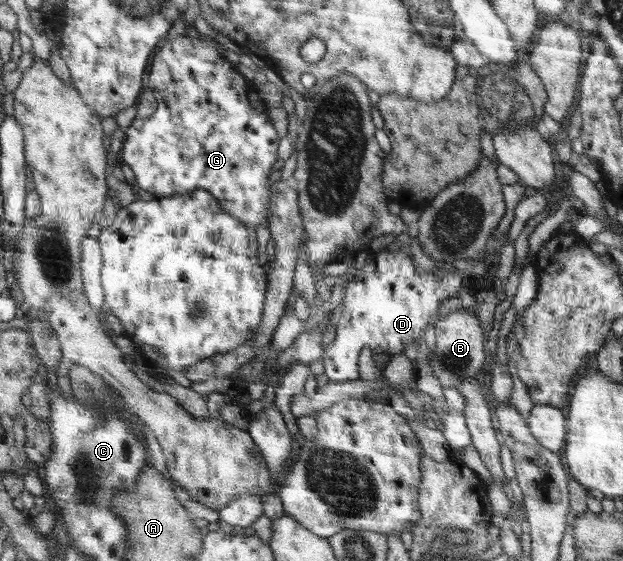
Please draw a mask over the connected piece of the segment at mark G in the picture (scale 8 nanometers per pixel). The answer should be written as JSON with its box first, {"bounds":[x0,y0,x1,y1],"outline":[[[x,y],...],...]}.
{"bounds":[119,32,278,227],"outline":[[[188,32],[172,39],[166,40],[162,44],[159,51],[155,53],[150,66],[150,75],[147,76],[147,88],[153,92],[154,98],[157,100],[156,110],[148,116],[148,118],[136,117],[131,126],[128,126],[125,131],[123,146],[120,150],[119,161],[128,164],[135,174],[135,182],[138,188],[150,192],[155,197],[166,197],[172,193],[186,193],[188,191],[196,191],[198,189],[209,192],[212,196],[218,199],[218,203],[222,204],[224,211],[230,212],[230,215],[242,219],[248,227],[258,227],[258,225],[268,226],[268,205],[270,205],[270,187],[268,186],[268,174],[272,170],[272,164],[278,160],[276,152],[278,152],[278,134],[272,126],[272,122],[268,120],[266,112],[262,116],[262,110],[254,110],[254,108],[262,108],[256,92],[250,92],[250,84],[238,76],[238,72],[234,70],[232,62],[228,62],[220,52],[218,52],[218,44],[214,42],[212,36],[198,34],[198,38],[190,37]]]}

